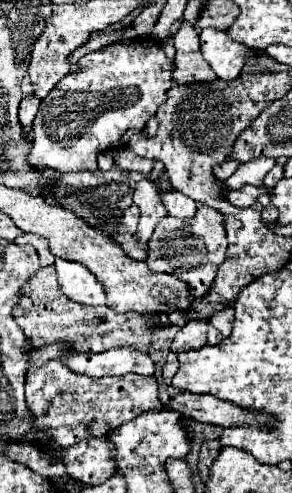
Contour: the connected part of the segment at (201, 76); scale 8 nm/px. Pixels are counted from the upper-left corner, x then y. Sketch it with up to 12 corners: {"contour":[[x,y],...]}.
{"contour":[[185,19],[173,35],[177,83],[215,79],[199,51],[199,31]]}

